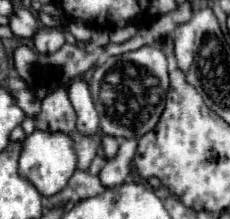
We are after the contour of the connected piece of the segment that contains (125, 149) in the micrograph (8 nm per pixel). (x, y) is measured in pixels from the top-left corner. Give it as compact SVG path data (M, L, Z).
M122 140L118 154L106 162L106 166L100 172L100 182L106 188L124 184L130 178L132 172L132 158L136 154L136 140Z

